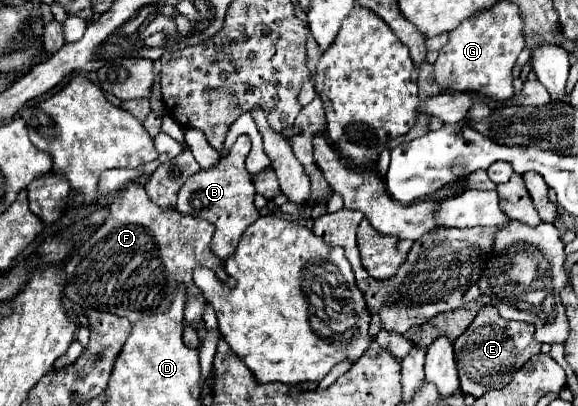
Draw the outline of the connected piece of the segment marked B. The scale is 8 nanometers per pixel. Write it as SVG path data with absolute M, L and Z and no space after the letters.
M239 135L239 139L229 149L227 155L223 155L213 167L199 169L195 175L191 175L191 179L183 183L177 195L177 205L175 205L177 211L191 217L207 219L215 225L211 249L219 259L227 259L235 251L235 245L239 243L243 231L259 217L259 211L253 205L255 187L251 183L249 171L245 169L245 159L249 155L249 149L251 149L251 141L247 139L247 135Z

